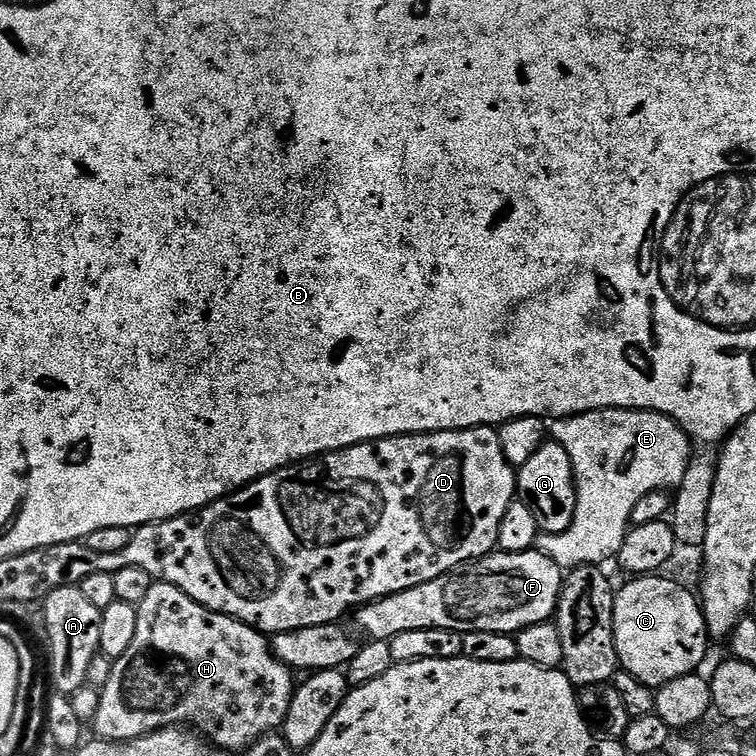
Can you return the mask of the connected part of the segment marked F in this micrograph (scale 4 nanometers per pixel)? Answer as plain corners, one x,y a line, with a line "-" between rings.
535,550
526,552
493,551
481,560
461,566
444,576
434,578
422,586
402,590
393,596
366,604
355,613
356,624
365,632
368,640
393,640
406,630
426,630
427,628
445,628
451,632
507,632
515,634
526,626
549,623
555,617
556,607
560,601
560,590
564,587
565,573
546,554

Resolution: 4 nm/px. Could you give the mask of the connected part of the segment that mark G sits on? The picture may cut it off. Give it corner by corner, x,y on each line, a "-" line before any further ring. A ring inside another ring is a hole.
546,442
530,457
530,462
519,465
516,474
518,499
530,506
534,522
538,522
541,533
558,534
564,532
570,522
574,522
576,509
576,476
572,472
570,454
561,444

